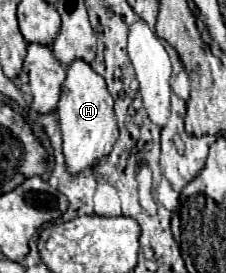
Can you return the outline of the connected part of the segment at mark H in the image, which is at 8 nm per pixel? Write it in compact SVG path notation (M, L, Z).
M75 60L67 66L67 78L61 88L57 114L63 132L63 154L71 174L79 174L97 166L99 160L111 152L119 138L117 118L113 112L113 96L109 94L103 76L99 76L83 60Z

